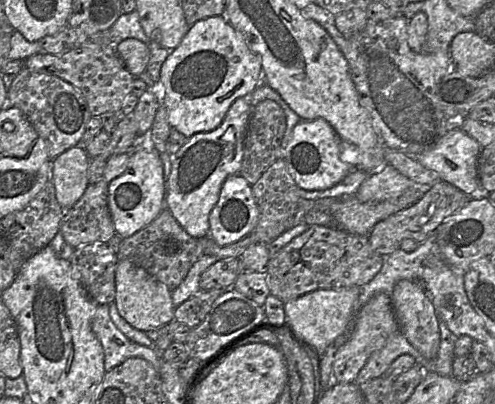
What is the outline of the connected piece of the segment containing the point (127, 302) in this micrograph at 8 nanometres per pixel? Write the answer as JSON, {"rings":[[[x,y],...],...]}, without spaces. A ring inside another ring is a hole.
{"rings":[[[120,259],[115,273],[115,300],[119,314],[134,328],[150,331],[168,325],[174,317],[172,291],[143,268],[127,259]]]}

